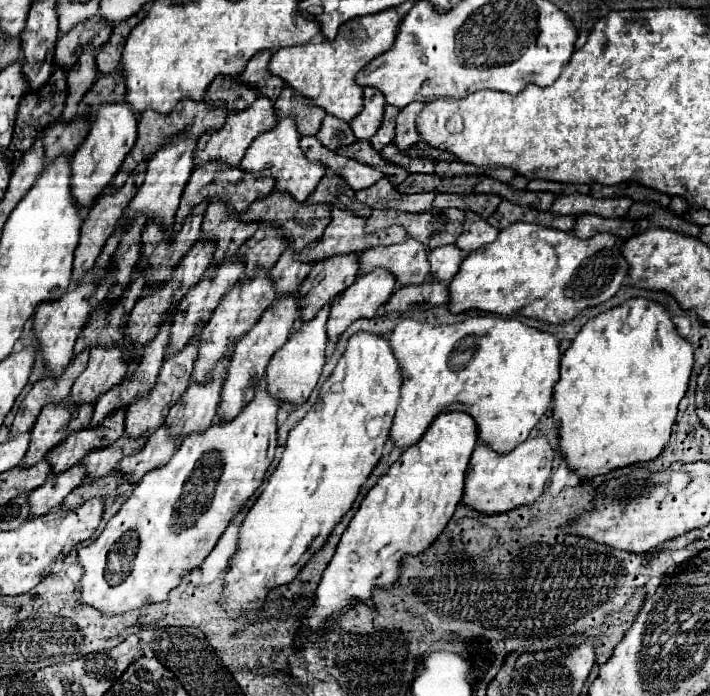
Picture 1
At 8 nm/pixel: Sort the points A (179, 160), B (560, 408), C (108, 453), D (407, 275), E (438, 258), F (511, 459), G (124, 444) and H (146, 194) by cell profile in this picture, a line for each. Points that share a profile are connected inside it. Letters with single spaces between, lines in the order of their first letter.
A H
B
C G
D
E
F

